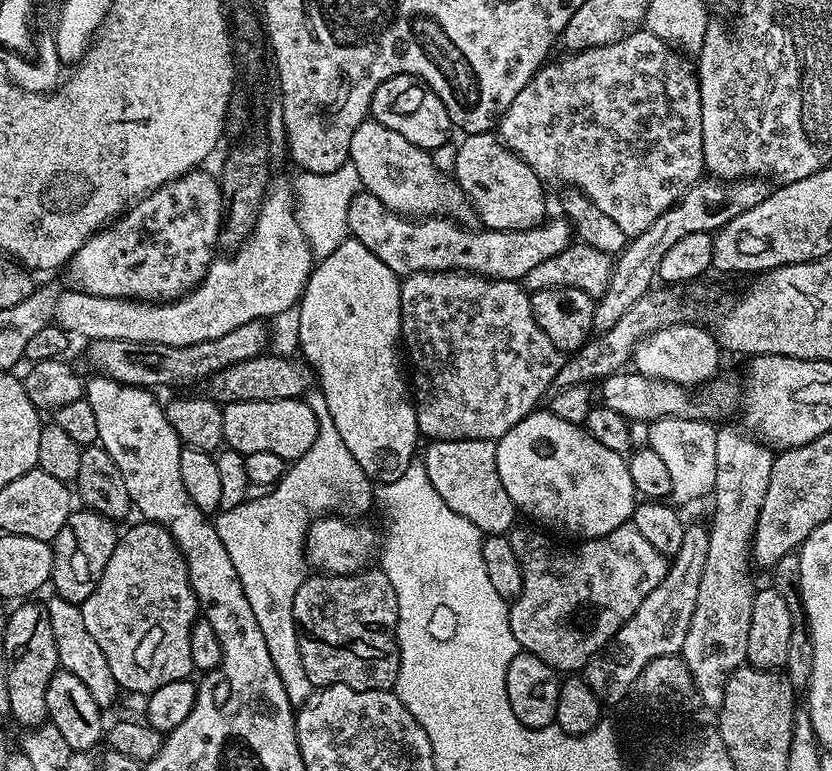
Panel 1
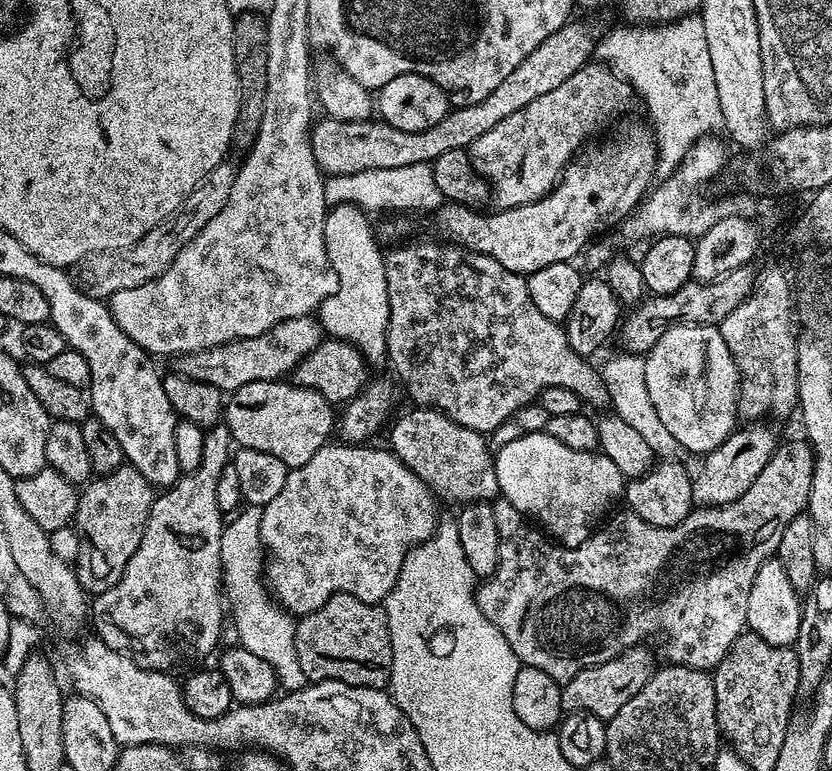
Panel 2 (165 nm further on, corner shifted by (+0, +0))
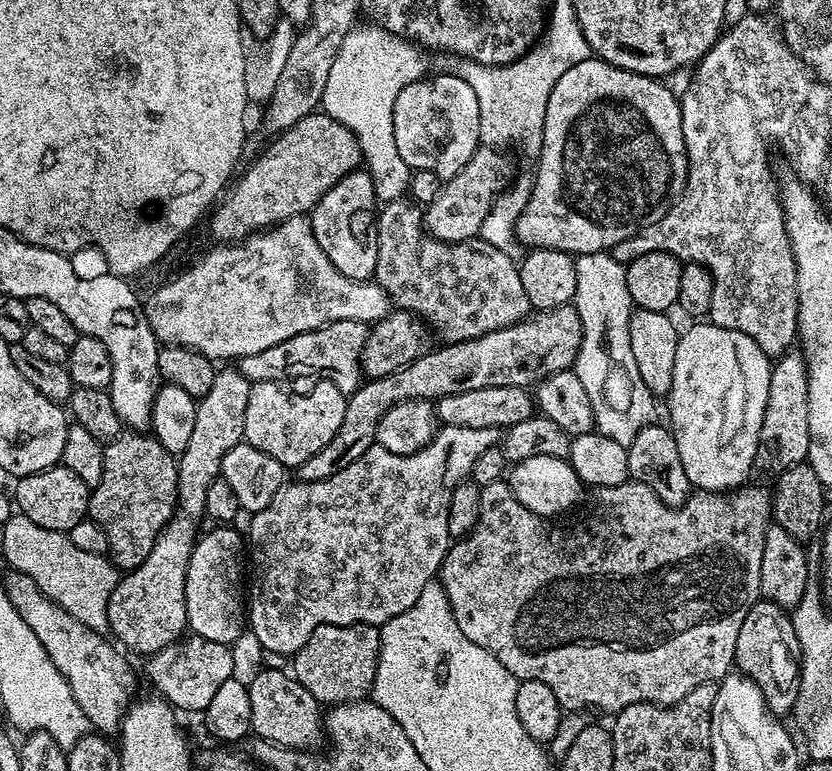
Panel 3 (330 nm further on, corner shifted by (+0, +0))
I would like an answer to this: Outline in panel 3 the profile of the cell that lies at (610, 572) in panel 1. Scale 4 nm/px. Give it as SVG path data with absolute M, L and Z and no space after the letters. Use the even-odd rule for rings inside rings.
M629 478L624 484L601 487L596 505L581 520L563 528L560 522L553 522L526 510L522 502L512 497L512 487L499 479L481 487L478 522L472 532L459 537L449 547L444 565L439 570L438 580L444 585L454 622L458 622L458 630L462 630L462 634L466 634L470 642L478 642L478 646L490 650L490 654L494 654L494 658L498 658L498 662L502 662L502 666L506 666L506 670L510 670L517 681L546 682L546 686L554 690L554 698L558 698L561 709L601 708L604 712L615 714L631 704L673 704L686 698L686 694L694 690L694 686L719 682L733 671L742 618L746 618L746 614L750 614L750 606L761 599L762 542L772 520L772 492L769 489L748 487L741 486L727 494L696 490L689 495L686 503L672 508L662 502L662 498L658 498L658 494L650 490L650 486Z

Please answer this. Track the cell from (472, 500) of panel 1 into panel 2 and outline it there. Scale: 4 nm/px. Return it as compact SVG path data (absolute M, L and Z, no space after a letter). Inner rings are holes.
M416 406L411 410L413 412L405 416L397 415L396 425L395 420L391 425L392 455L397 456L441 501L453 500L456 506L479 500L495 501L500 487L489 441L481 433L456 424L450 417L432 408Z

